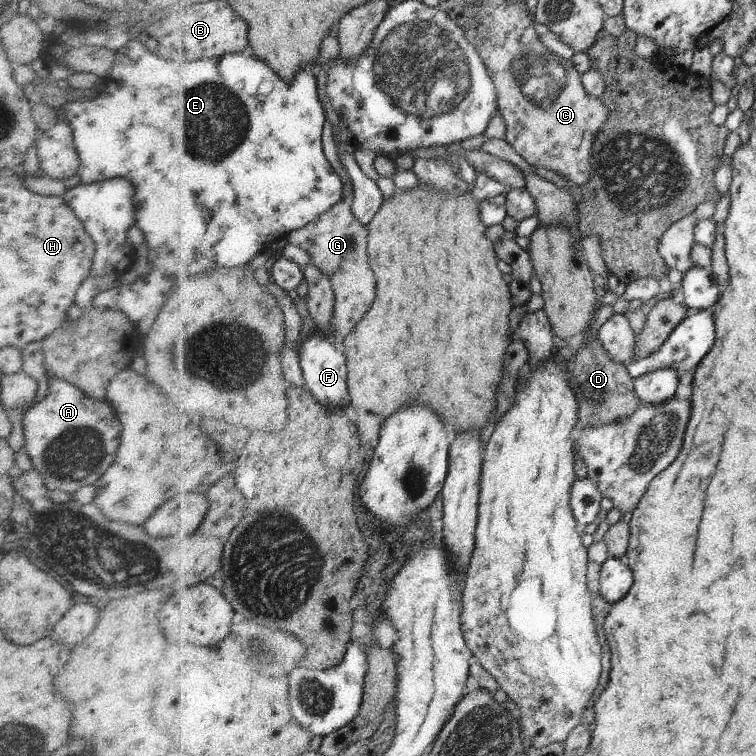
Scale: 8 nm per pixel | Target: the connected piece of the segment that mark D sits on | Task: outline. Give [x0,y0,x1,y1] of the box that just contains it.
[569,338,641,430]

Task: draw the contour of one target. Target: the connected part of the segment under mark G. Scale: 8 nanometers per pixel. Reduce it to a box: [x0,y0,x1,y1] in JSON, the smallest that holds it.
[288,200,377,338]

